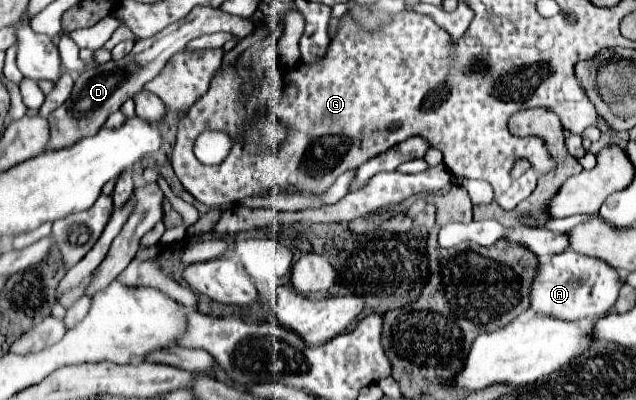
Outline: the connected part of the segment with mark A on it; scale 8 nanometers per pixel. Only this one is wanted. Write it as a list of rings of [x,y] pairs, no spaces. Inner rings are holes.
[[[565,249],[563,253],[551,257],[549,263],[537,267],[537,277],[531,283],[531,309],[535,313],[559,317],[563,321],[595,319],[615,305],[619,287],[619,275],[607,263]]]

